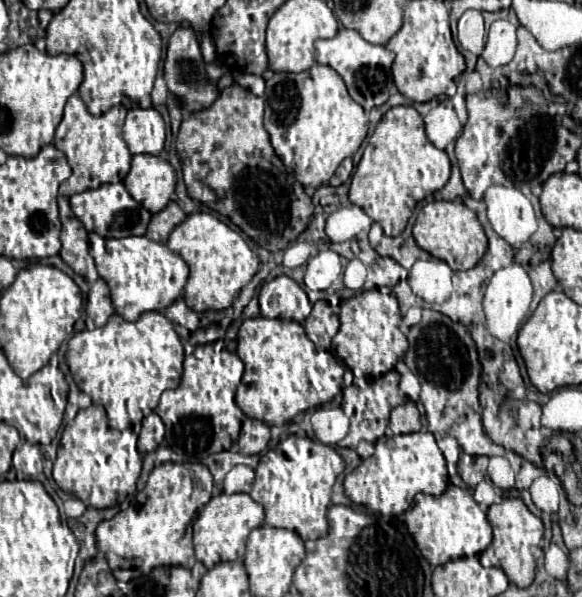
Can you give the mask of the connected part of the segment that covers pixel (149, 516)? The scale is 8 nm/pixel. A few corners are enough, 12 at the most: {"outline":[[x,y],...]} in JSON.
{"outline":[[153,469],[135,503],[97,527],[113,575],[195,565],[191,521],[213,477]]}

